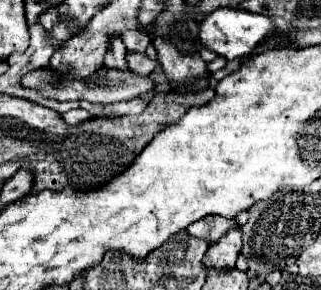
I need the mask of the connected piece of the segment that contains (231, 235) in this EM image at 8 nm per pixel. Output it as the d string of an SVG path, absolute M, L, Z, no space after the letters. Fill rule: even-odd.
M230 229L218 243L210 245L204 257L206 269L216 269L216 271L228 271L236 267L236 259L242 249L242 233L240 229Z

